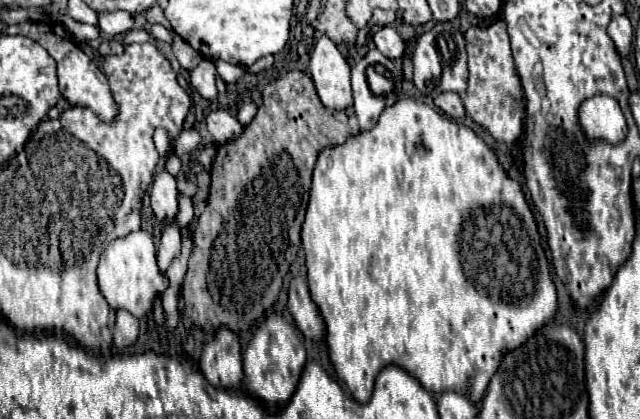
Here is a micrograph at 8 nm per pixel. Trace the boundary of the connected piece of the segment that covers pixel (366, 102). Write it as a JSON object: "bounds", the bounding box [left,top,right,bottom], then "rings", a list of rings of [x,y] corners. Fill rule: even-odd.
{"bounds":[351,59,385,131],"rings":[[[365,59],[359,61],[351,69],[351,87],[353,92],[353,109],[357,115],[357,123],[359,123],[359,131],[367,131],[371,129],[381,111],[385,109],[385,99],[383,97],[375,97],[365,81],[365,69],[367,63]]]}

